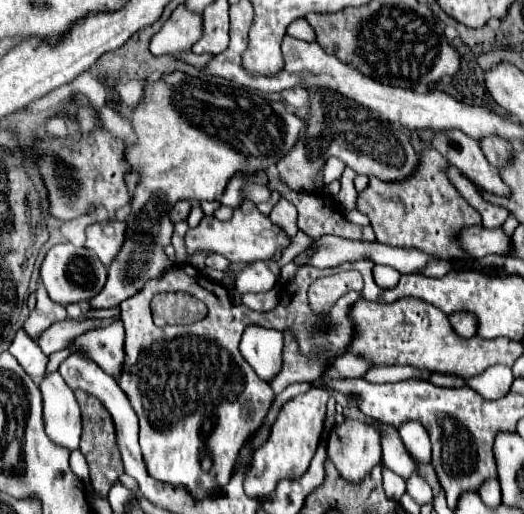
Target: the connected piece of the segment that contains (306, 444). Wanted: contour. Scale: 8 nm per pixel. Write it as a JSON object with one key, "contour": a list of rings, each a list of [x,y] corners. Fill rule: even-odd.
{"contour":[[[311,388],[305,394],[295,396],[291,402],[287,402],[281,408],[281,416],[271,428],[271,434],[267,442],[263,442],[255,454],[253,454],[253,464],[245,474],[245,492],[251,498],[261,498],[267,492],[275,490],[275,484],[281,478],[299,478],[307,472],[315,450],[321,440],[323,432],[323,422],[325,422],[325,406],[329,400],[329,390],[325,388]]]}

